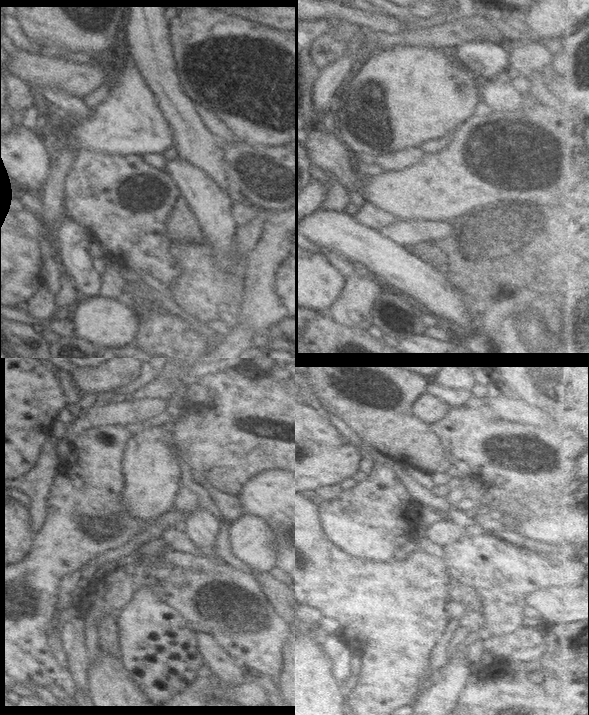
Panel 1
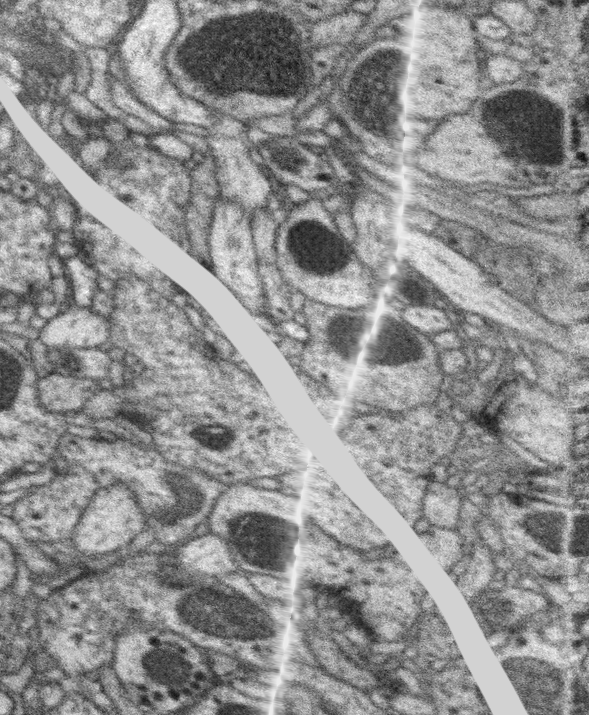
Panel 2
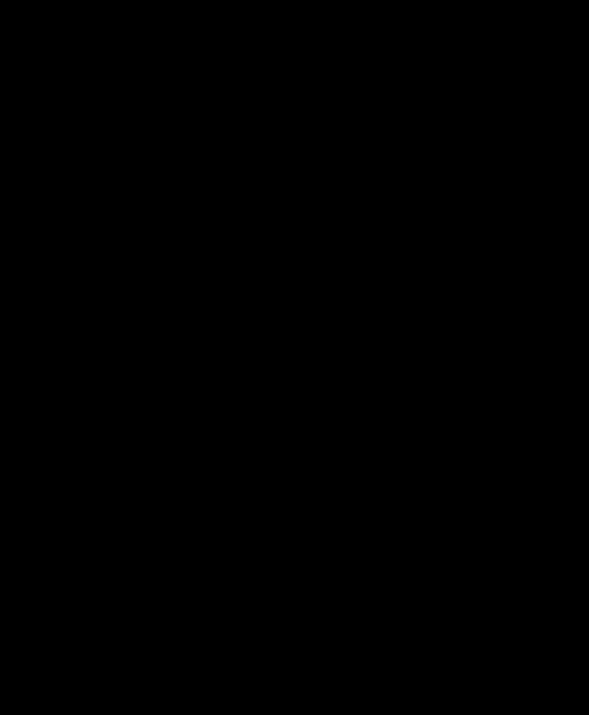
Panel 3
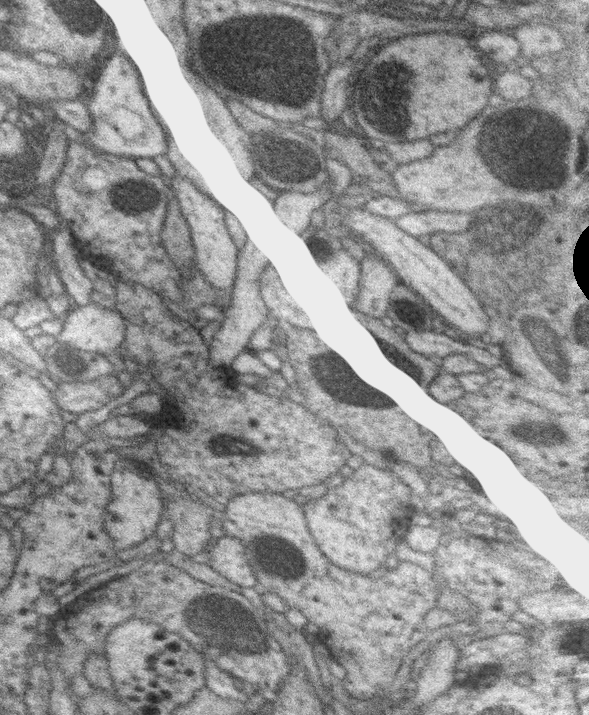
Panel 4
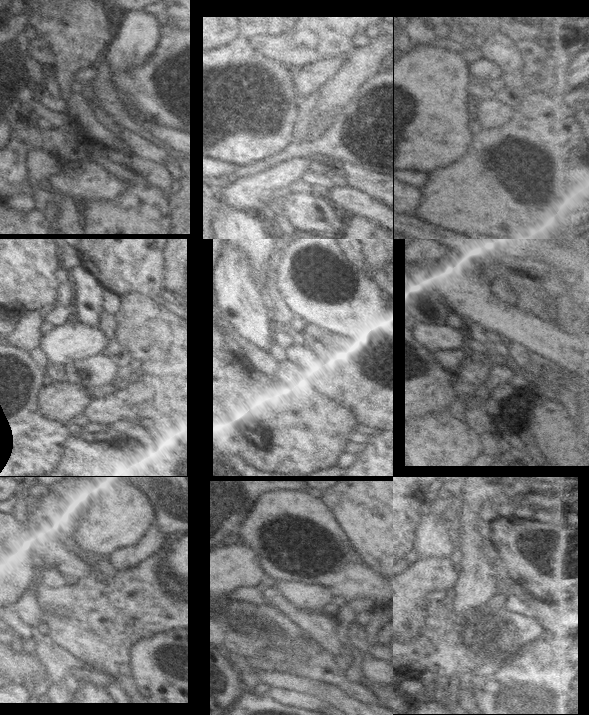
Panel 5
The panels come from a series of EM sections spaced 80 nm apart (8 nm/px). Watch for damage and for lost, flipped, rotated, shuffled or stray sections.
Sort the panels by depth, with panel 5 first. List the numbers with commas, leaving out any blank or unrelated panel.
5, 2, 4, 1

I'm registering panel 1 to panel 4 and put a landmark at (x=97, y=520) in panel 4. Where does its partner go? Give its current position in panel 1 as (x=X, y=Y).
(x=111, y=504)

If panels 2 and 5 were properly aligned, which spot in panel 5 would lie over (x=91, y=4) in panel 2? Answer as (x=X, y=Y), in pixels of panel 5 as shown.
(x=71, y=23)

